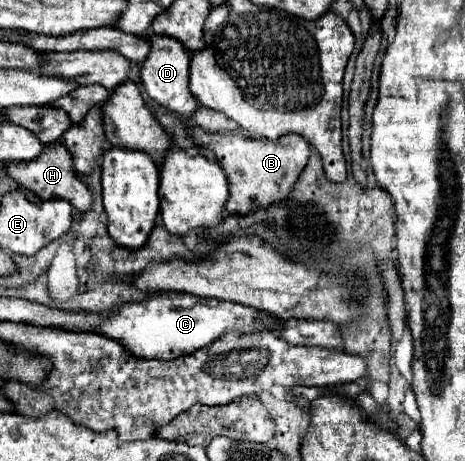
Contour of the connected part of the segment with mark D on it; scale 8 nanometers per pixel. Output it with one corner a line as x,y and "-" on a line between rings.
147,33
145,39
151,43
151,51
141,61
141,67
139,67
139,77
145,87
145,93
153,101
157,101
159,105
163,105
165,109
169,109
177,115
183,115
183,117
193,115
197,111
199,103
189,93
189,51
173,37

